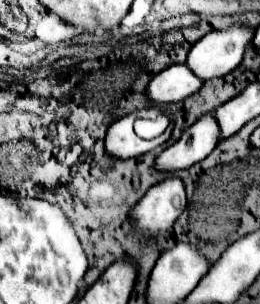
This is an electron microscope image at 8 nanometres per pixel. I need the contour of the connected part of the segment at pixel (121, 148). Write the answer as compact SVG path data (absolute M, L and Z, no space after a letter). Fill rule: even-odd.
M148 108L148 110L142 110L142 112L136 112L136 114L130 114L130 116L124 116L116 122L110 124L108 132L106 132L106 140L104 140L104 152L106 156L112 156L112 158L136 158L136 156L142 156L150 150L154 150L156 146L162 146L170 134L172 134L172 126L166 128L164 134L152 138L152 140L144 140L140 138L136 132L134 132L134 120L136 118L152 118L152 112L154 114L160 114L158 108ZM148 112L148 116L144 116Z

